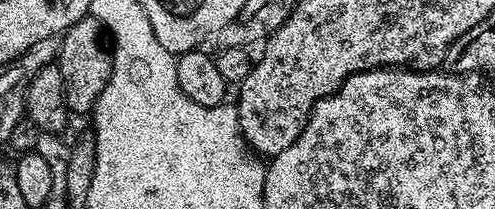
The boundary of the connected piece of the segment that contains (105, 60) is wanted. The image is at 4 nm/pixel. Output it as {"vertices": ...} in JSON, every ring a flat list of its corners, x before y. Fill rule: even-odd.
{"vertices":[[88,16,77,20,62,35,57,65,65,80,65,100,72,115,90,115,94,111,95,102,111,79,111,52,107,29,98,18]]}

